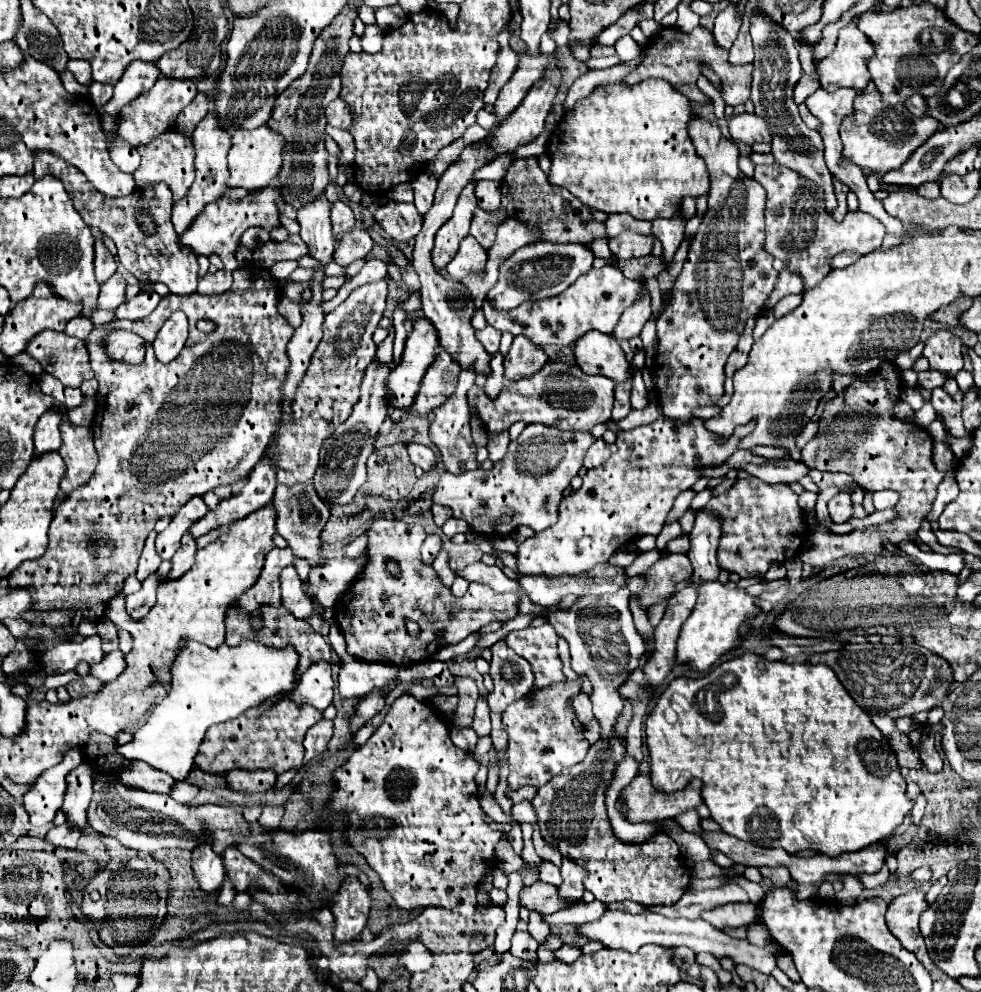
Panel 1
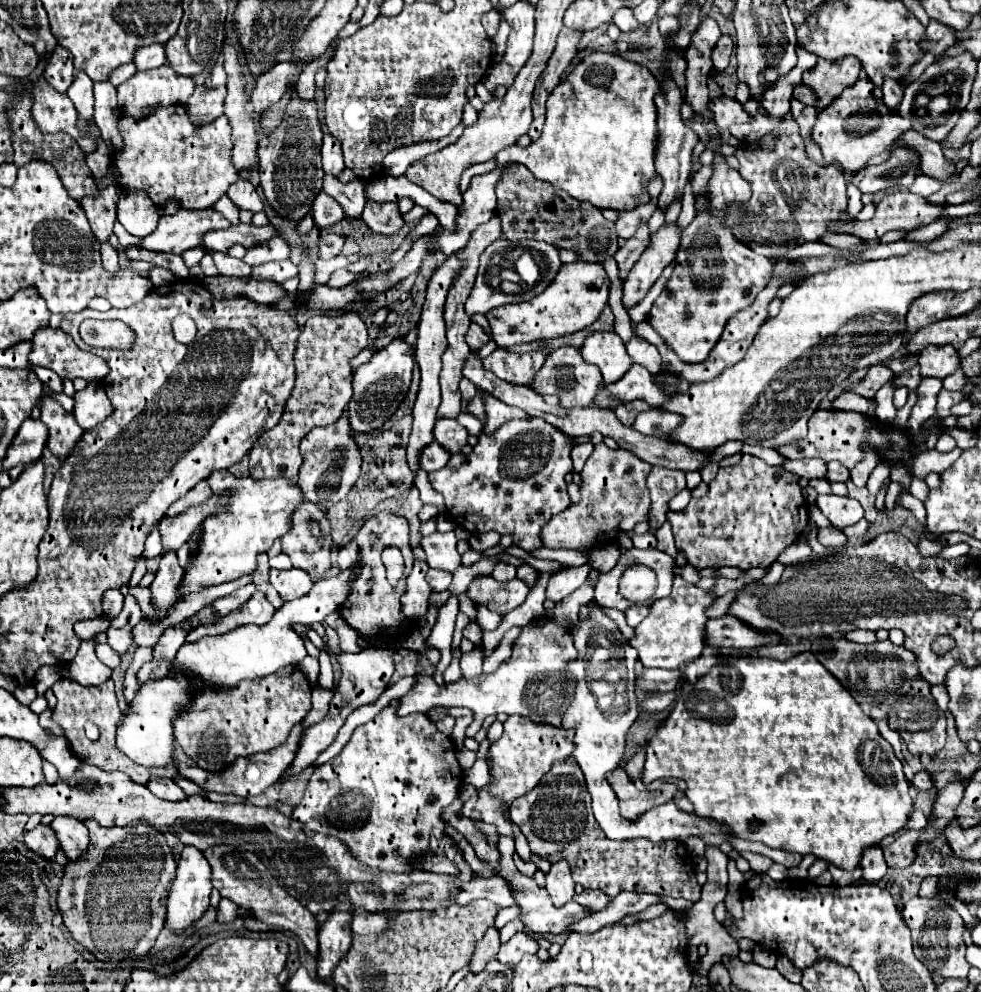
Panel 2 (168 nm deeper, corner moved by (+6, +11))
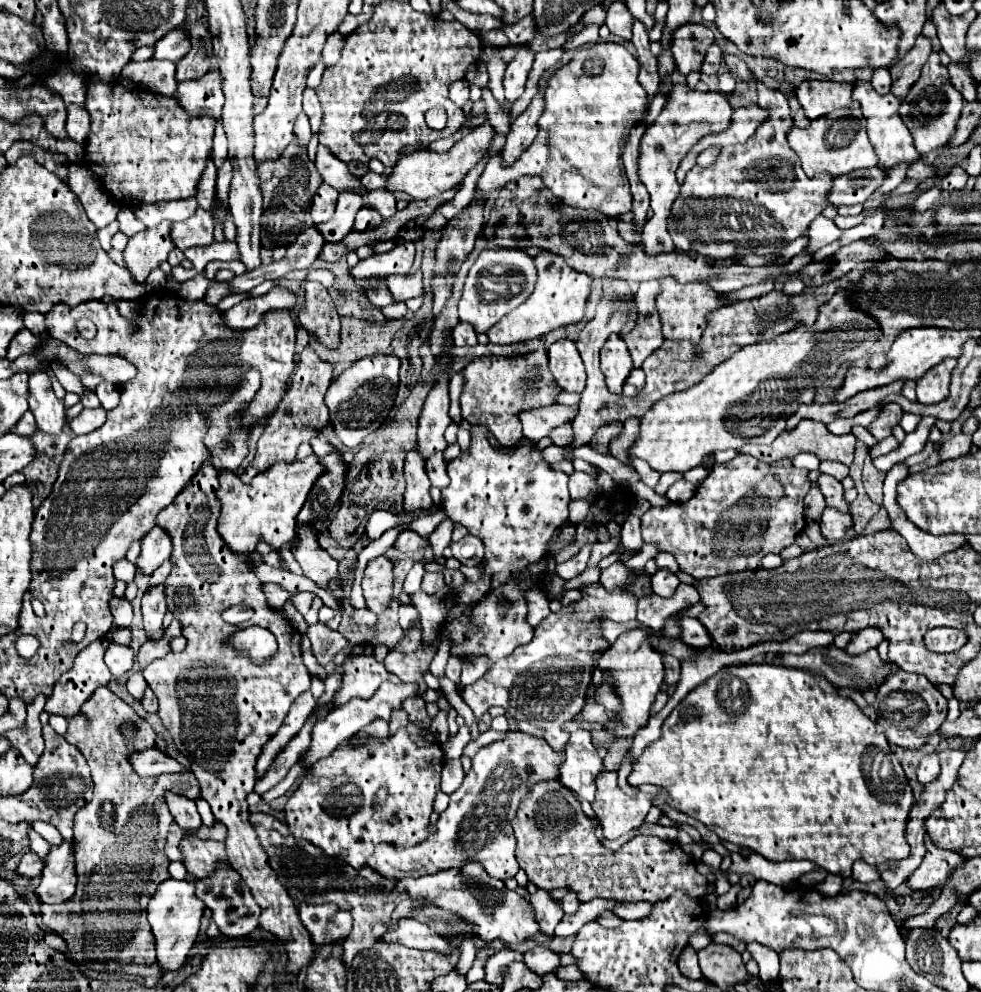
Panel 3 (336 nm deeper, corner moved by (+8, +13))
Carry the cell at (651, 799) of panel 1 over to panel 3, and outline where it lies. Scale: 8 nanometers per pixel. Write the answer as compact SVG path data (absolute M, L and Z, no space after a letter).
M603 771L597 775L597 795L593 811L603 823L605 839L617 839L619 835L643 824L653 798L639 793L635 797L625 795L617 785L615 771Z

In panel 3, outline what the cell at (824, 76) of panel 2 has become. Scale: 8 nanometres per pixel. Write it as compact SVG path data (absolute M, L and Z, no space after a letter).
M805 79L797 89L797 99L809 119L829 115L839 107L853 107L853 83Z

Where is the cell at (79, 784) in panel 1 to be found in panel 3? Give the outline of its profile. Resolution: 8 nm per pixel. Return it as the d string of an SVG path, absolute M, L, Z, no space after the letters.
M63 841L59 847L51 845L41 875L43 877L37 887L37 895L41 897L43 903L61 903L73 897L77 885L77 873L75 873L75 853L71 841Z

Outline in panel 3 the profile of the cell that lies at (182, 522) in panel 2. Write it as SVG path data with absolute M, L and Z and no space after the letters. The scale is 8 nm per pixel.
M153 527L143 543L141 543L141 555L137 559L137 569L143 573L153 573L165 559L169 559L173 553L171 535L163 527Z

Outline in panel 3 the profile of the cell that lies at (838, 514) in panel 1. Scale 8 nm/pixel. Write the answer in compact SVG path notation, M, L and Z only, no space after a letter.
M825 507L821 515L821 531L827 539L845 539L847 531L853 527L853 515L839 511L835 507Z

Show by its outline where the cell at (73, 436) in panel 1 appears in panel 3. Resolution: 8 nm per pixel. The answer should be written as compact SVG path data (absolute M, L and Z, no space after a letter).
M47 373L31 375L29 379L31 387L31 399L29 399L29 409L37 419L37 427L45 433L59 435L65 427L65 407L63 403L55 397L51 389L51 379Z

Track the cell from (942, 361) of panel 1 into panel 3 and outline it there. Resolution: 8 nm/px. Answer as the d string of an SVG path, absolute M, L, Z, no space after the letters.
M943 359L931 371L927 371L923 377L917 381L917 399L919 403L939 403L949 395L949 381L951 381L951 371L955 367L955 359Z

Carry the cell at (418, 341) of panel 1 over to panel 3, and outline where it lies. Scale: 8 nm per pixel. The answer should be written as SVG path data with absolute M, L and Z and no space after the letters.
M371 355L355 361L339 377L331 381L325 395L325 405L331 411L331 423L337 437L349 449L357 447L369 433L373 433L389 415L399 389L401 359L397 355Z

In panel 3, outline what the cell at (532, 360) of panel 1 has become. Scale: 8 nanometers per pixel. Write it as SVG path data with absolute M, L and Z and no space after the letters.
M543 349L517 355L517 357L495 357L485 355L473 359L465 369L465 387L461 393L463 419L471 425L487 425L499 443L515 443L521 437L521 423L517 419L519 411L537 409L555 403L555 395L561 391L551 379L547 367L547 353Z

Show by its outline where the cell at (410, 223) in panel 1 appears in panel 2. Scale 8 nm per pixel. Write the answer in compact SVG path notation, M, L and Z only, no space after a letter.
M367 201L361 219L373 233L383 233L383 235L397 233L403 227L403 217L399 213L397 203Z

